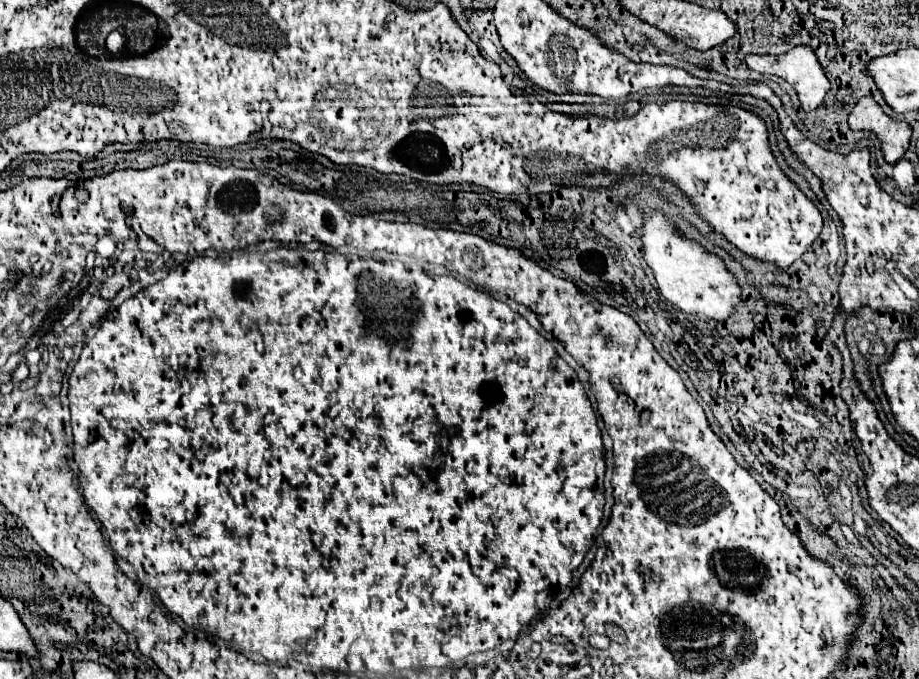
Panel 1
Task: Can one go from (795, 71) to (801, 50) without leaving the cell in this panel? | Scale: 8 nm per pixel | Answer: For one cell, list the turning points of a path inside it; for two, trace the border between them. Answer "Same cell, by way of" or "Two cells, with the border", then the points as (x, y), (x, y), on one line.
Same cell, by way of (797, 61)

